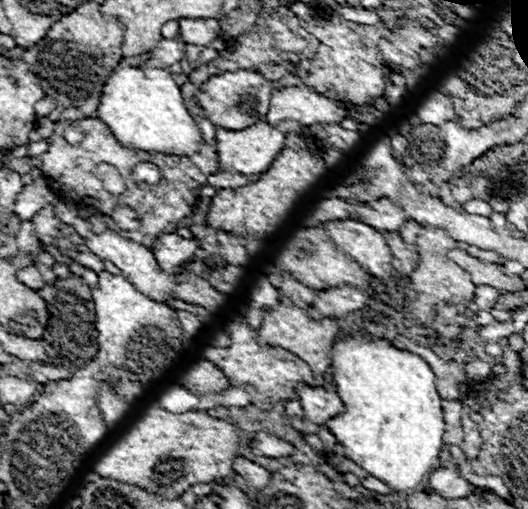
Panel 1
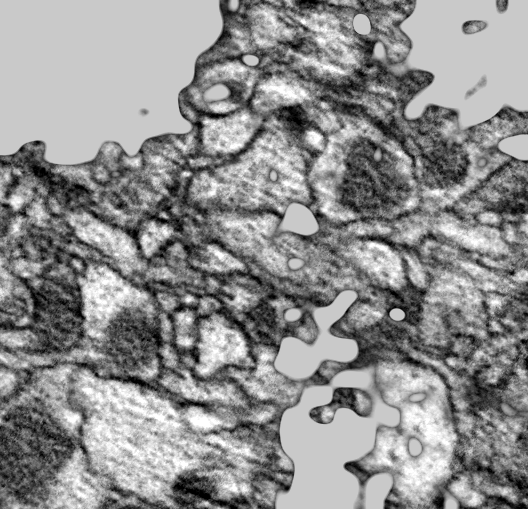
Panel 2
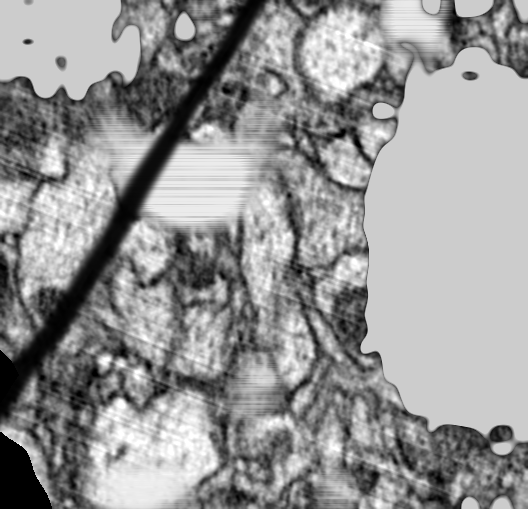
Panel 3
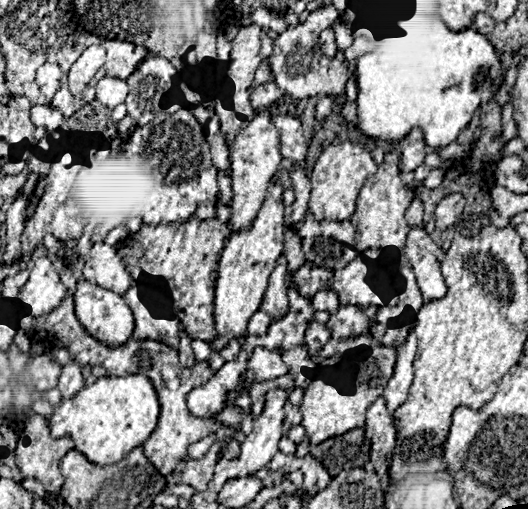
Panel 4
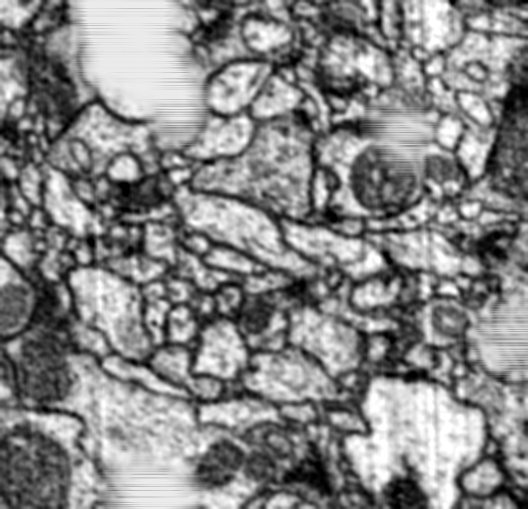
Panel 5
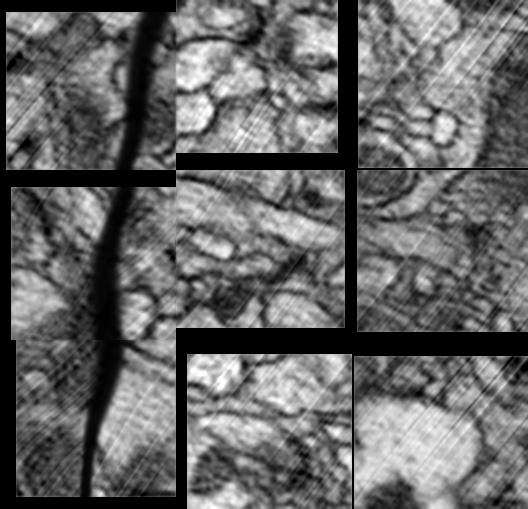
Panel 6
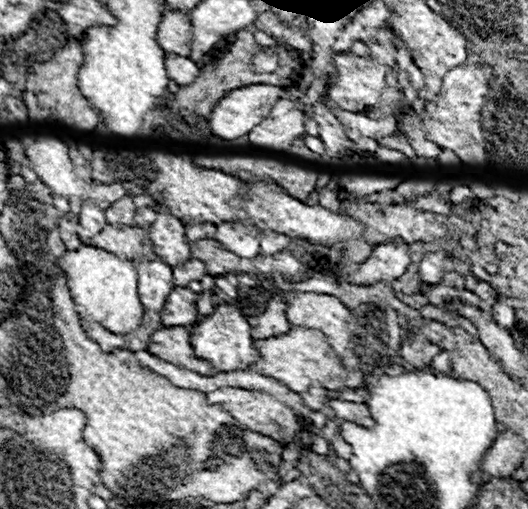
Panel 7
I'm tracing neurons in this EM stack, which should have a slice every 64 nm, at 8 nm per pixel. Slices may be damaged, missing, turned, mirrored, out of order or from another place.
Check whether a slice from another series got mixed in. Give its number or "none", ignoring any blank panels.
none

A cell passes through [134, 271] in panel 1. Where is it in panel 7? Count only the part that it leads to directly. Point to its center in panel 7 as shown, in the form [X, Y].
[47, 158]

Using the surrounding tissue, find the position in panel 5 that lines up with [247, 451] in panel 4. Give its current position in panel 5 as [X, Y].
[73, 206]

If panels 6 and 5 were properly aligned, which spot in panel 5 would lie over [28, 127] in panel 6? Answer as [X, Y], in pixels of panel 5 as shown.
[5, 112]

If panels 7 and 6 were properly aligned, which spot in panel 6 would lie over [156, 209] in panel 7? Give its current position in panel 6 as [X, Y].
[141, 244]

